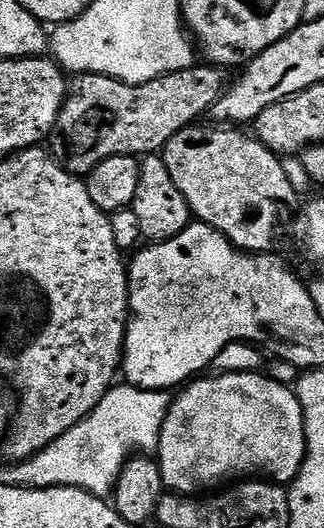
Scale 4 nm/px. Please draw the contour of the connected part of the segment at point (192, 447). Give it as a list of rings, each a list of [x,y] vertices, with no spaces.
[[[231,370],[210,374],[207,380],[198,380],[188,385],[179,396],[173,397],[162,431],[158,434],[157,448],[156,459],[163,485],[183,498],[205,493],[202,492],[205,488],[214,488],[235,478],[290,482],[302,471],[306,457],[306,423],[293,387],[285,388],[280,381],[257,376],[254,372]]]

